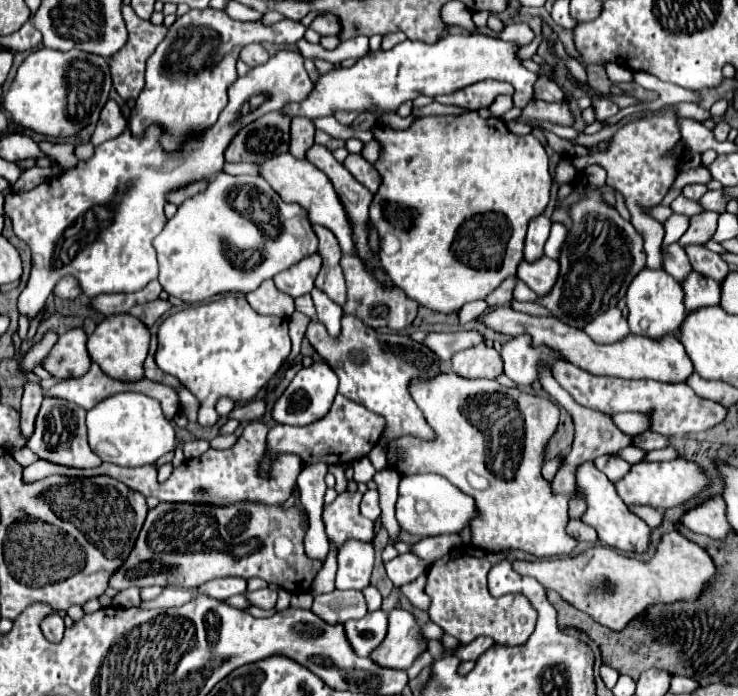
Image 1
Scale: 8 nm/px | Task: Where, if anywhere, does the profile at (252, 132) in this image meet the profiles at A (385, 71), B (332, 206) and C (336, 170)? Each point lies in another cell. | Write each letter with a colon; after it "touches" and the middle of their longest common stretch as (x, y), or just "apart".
A: touches (285, 115)
B: touches (273, 156)
C: apart

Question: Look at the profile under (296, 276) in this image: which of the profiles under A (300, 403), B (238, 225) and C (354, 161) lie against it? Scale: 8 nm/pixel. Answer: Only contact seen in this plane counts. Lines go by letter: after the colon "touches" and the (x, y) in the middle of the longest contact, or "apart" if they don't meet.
A: apart
B: touches (295, 264)
C: apart

